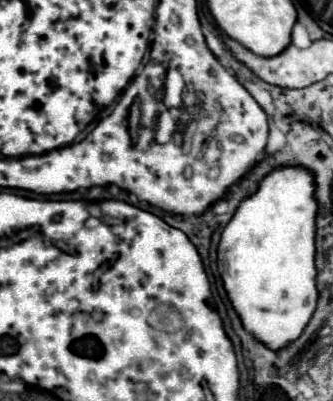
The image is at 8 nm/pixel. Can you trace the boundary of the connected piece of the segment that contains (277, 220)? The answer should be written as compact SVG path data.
M303 167L273 169L257 193L243 199L225 227L219 243L217 267L227 297L241 319L243 329L271 351L289 347L317 305L315 287L315 217L313 175Z

